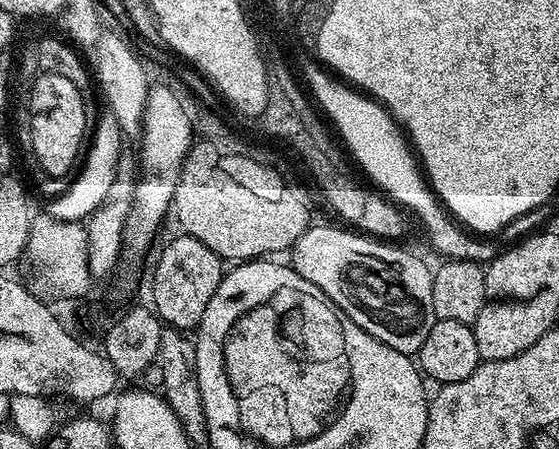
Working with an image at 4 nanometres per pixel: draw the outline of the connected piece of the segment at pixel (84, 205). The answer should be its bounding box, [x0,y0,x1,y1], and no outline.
[47,112,123,222]

